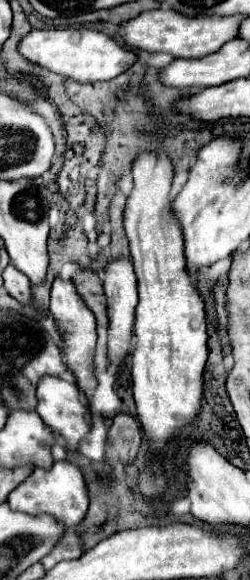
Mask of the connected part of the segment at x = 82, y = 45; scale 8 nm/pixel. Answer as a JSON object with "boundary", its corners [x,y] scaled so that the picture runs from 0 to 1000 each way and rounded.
{"boundary":[[[268,47],[268,50],[124,50],[68,78],[76,95],[140,109],[156,116],[188,116],[196,122],[268,133],[308,143],[372,143],[372,140],[428,140],[484,129],[540,109],[540,95],[468,78],[444,64],[404,53],[348,50],[348,47]]]}

